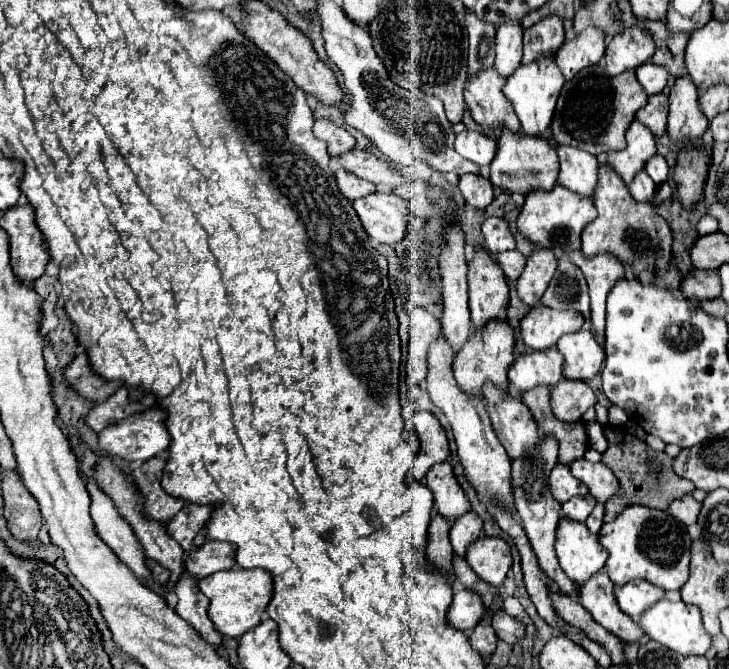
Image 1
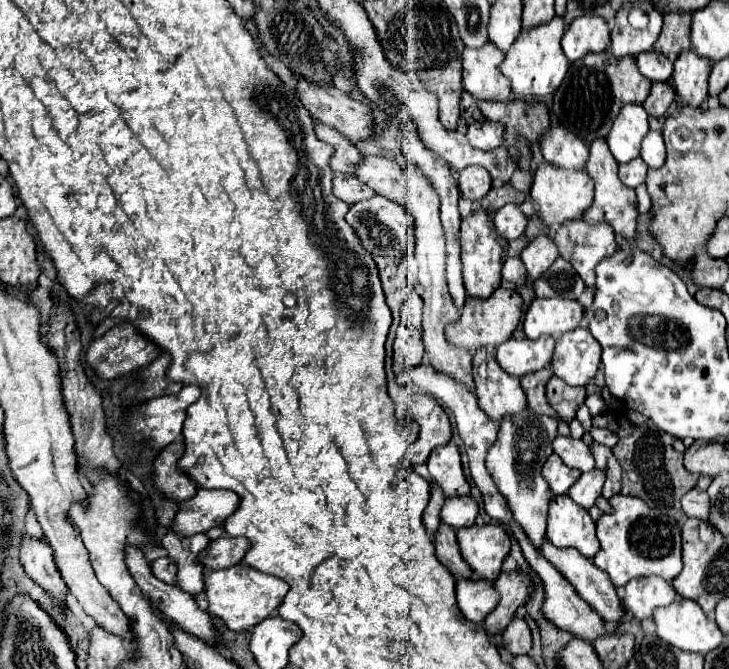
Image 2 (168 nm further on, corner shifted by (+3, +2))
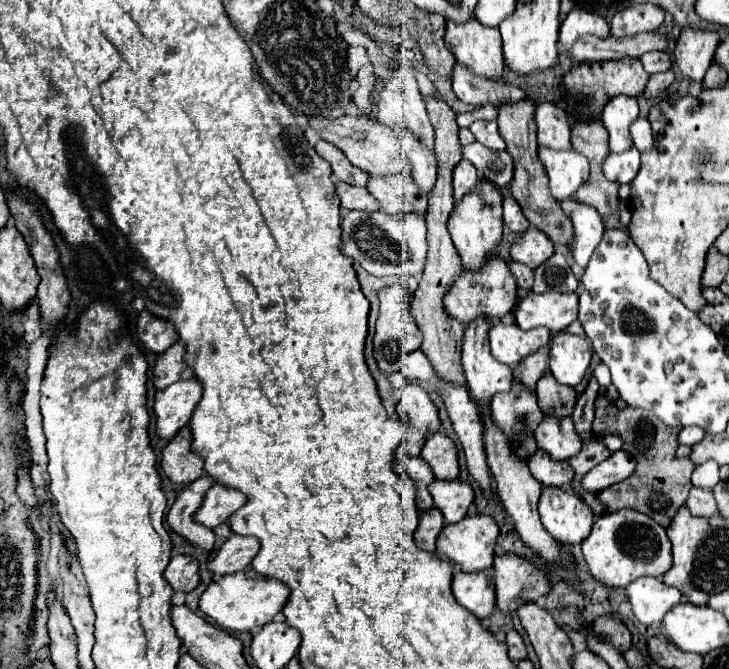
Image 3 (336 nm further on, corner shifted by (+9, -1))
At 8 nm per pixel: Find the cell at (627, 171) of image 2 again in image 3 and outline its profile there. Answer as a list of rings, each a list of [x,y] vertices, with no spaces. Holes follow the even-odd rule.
[[[630,148],[630,152],[622,154],[610,154],[608,160],[604,160],[606,178],[618,184],[630,184],[638,170],[640,170],[640,152],[636,148]]]

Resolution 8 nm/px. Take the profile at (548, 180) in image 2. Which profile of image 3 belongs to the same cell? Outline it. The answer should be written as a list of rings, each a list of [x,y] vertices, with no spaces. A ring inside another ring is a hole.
[[[540,148],[538,158],[550,178],[550,194],[560,202],[576,194],[576,190],[588,180],[588,160],[578,156],[578,152],[552,152],[550,148]]]

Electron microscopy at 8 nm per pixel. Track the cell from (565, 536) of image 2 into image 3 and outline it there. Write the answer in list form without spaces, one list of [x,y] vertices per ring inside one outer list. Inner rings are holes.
[[[544,488],[538,512],[542,526],[560,544],[582,544],[590,536],[594,514],[590,506],[580,496],[572,496],[568,488]]]

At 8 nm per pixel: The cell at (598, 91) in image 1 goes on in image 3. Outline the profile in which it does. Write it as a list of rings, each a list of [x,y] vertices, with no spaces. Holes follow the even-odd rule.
[[[624,58],[624,60],[610,60],[610,62],[580,62],[570,72],[562,76],[560,90],[562,102],[568,118],[572,122],[590,122],[602,116],[604,106],[614,96],[640,96],[646,90],[648,74],[644,72],[638,58]]]

